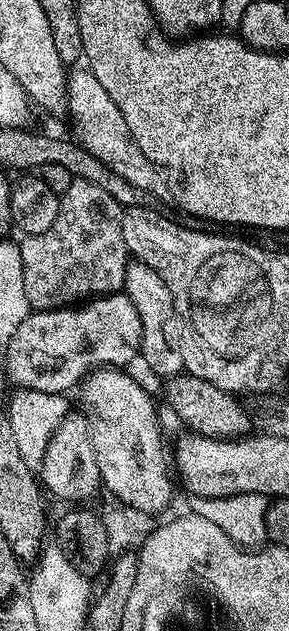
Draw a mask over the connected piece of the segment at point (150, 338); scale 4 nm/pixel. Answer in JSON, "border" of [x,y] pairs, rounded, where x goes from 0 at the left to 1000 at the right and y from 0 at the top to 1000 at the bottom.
{"border":[[[446,414],[429,439],[426,464],[439,466],[488,502],[491,536],[481,555],[481,566],[543,593],[557,602],[606,597],[609,593],[633,593],[644,586],[644,548],[623,544],[623,517],[630,506],[616,496],[616,480],[588,463],[574,444],[529,422],[502,415]]]}

